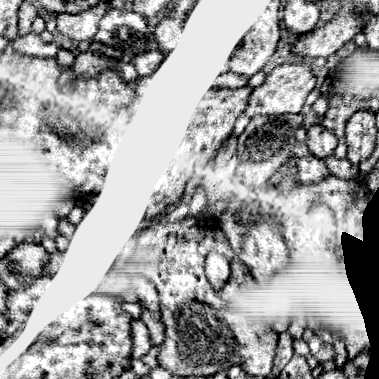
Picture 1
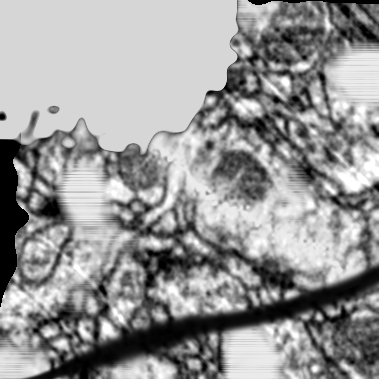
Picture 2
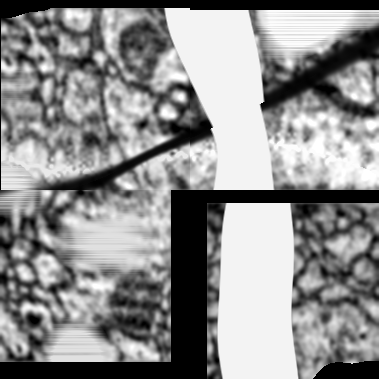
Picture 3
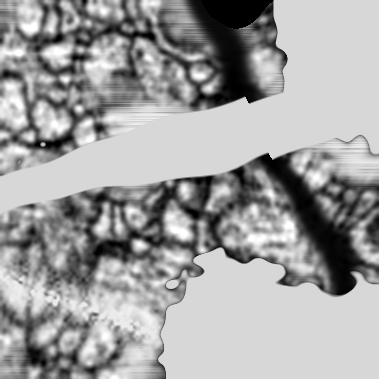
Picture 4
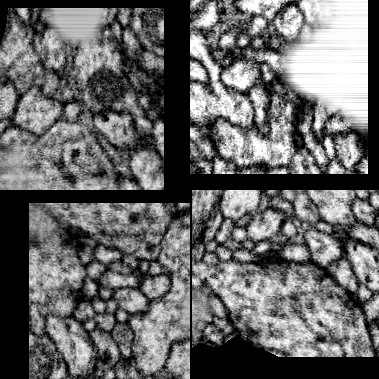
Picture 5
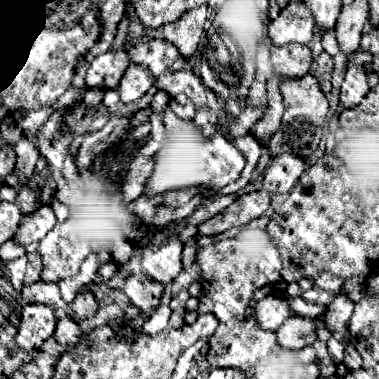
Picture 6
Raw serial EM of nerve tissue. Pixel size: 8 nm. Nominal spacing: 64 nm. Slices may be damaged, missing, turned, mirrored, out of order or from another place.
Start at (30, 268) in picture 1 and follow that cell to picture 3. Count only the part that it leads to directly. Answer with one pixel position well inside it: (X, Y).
(363, 269)

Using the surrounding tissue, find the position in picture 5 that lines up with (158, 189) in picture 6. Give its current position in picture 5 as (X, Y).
(249, 135)

